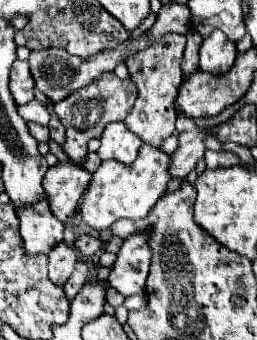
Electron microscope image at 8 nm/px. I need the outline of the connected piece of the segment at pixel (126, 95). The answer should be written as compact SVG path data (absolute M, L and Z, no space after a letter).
M106 73L104 77L98 79L98 83L92 83L90 87L56 103L54 111L60 117L62 125L66 127L66 141L62 143L62 149L70 157L70 161L76 165L82 165L82 161L88 155L88 141L94 137L100 137L108 123L124 121L136 97L138 97L138 91L130 81L122 81L114 73Z

